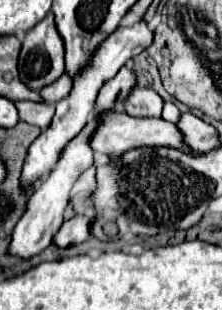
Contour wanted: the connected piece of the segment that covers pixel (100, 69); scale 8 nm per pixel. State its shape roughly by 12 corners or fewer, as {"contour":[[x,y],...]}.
{"contour":[[145,20],[119,26],[77,74],[31,144],[23,186],[43,180],[81,132],[99,86],[153,42]]}

